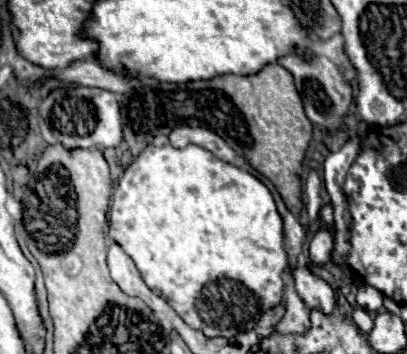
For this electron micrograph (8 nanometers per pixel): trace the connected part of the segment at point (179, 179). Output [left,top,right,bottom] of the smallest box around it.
[108,144,288,338]

